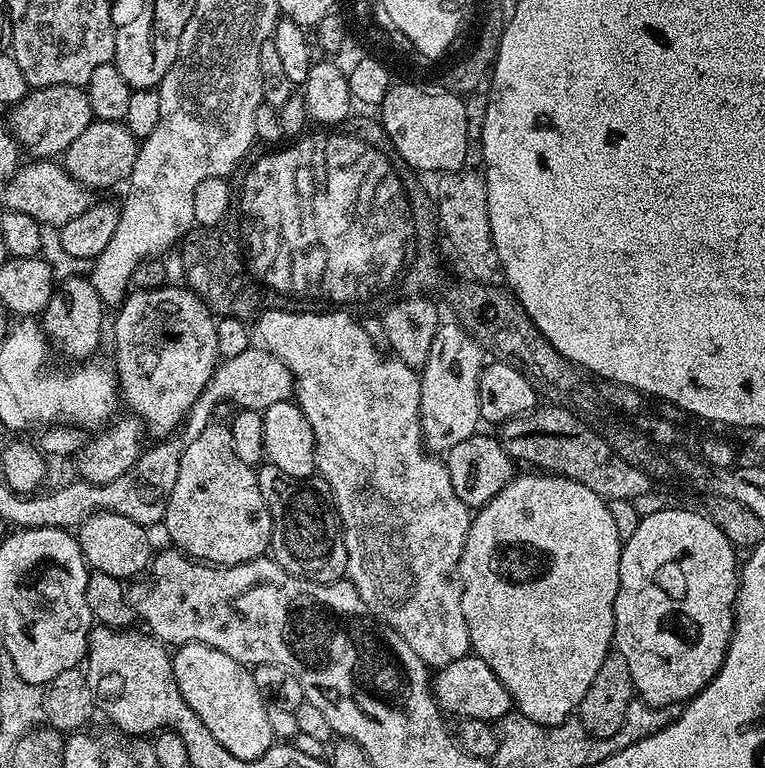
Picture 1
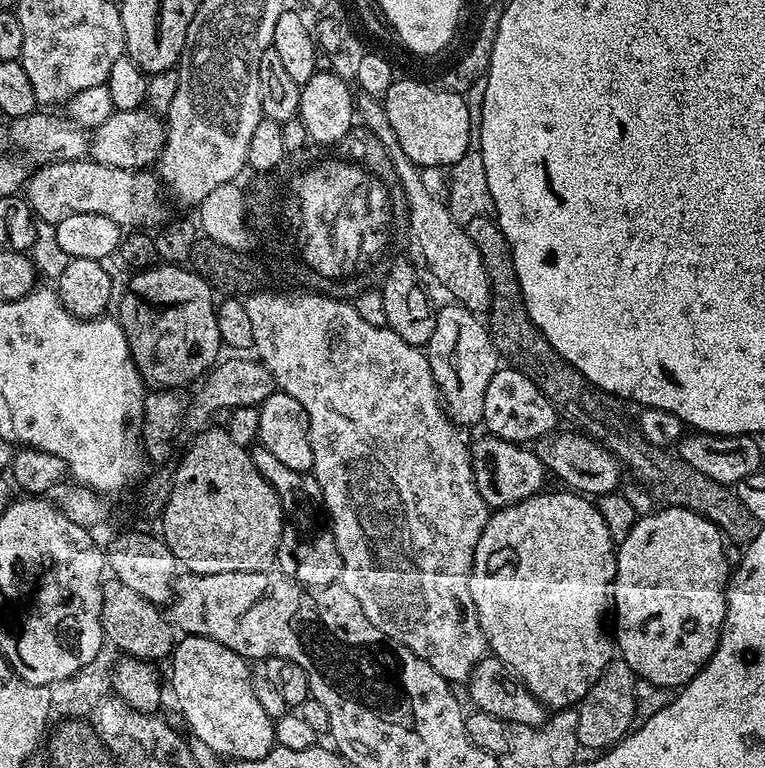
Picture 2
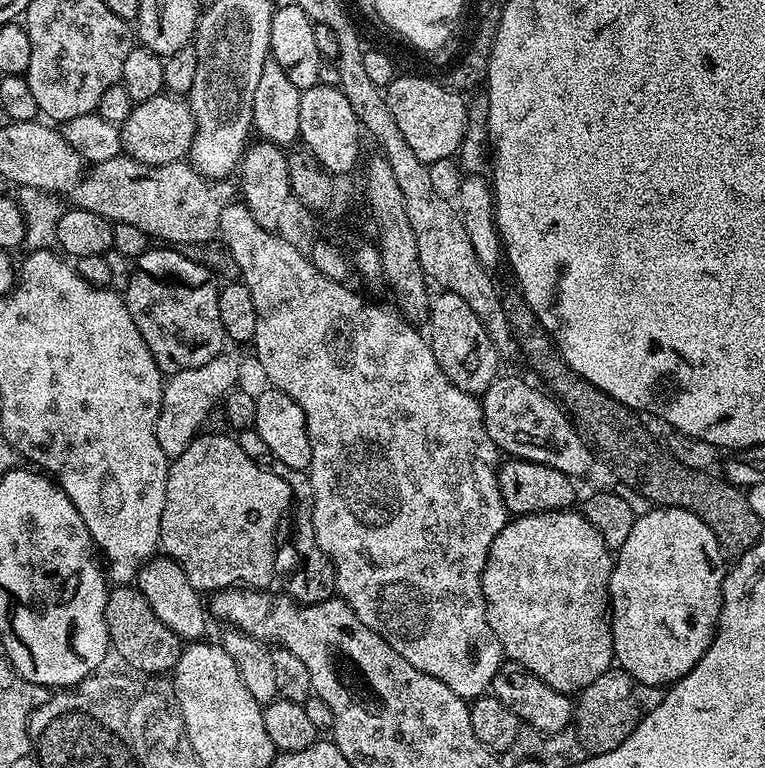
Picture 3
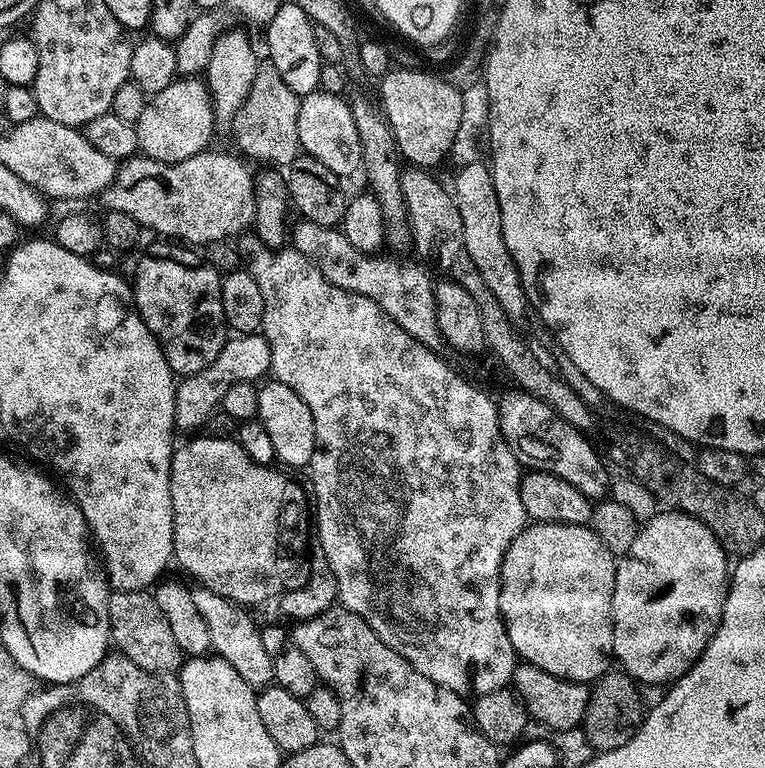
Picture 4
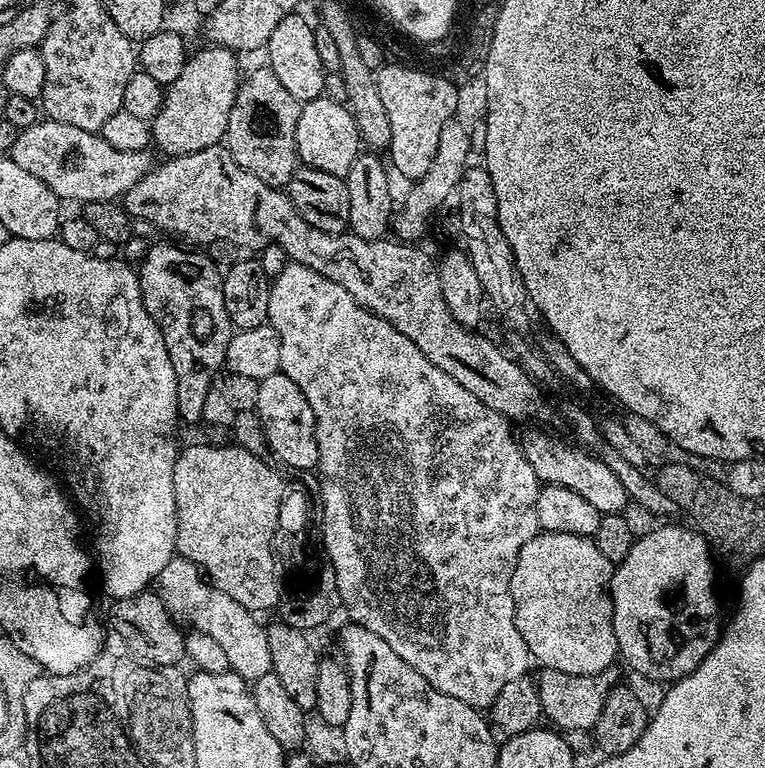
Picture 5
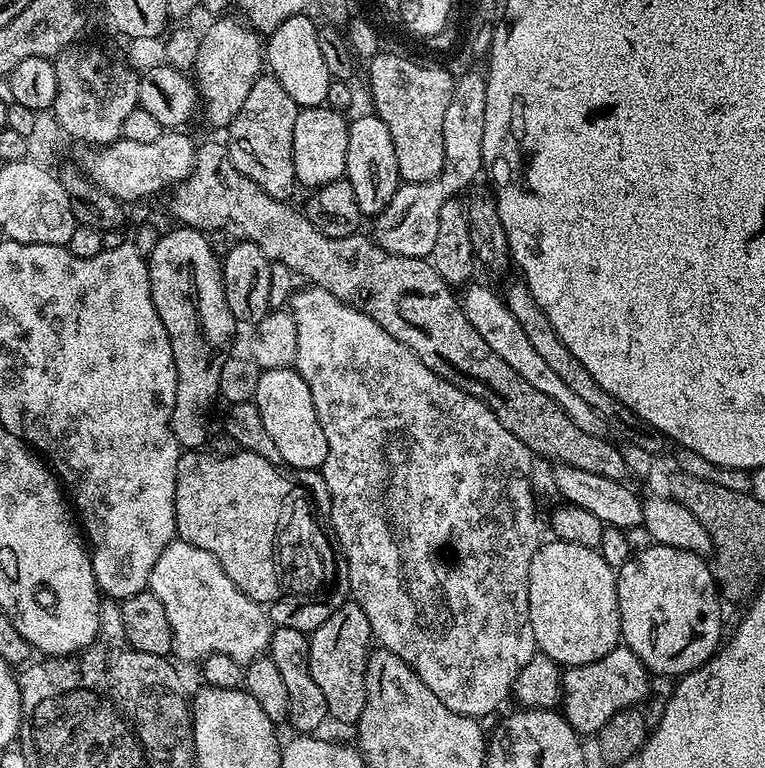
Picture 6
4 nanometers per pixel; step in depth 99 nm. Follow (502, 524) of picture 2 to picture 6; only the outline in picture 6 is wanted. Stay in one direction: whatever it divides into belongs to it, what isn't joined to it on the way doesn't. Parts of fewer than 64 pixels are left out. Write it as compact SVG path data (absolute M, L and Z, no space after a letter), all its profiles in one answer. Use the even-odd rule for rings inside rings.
M555 538L541 543L530 562L528 575L528 613L534 630L536 647L559 666L582 666L598 662L610 650L621 643L620 607L618 606L617 569L611 568L599 550L586 546L574 546L574 542Z

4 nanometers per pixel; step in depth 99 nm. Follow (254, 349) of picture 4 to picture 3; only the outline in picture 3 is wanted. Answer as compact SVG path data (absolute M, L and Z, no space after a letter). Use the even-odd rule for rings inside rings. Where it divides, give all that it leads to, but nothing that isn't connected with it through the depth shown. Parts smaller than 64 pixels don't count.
M223 352L202 366L194 366L190 370L173 372L167 377L162 406L160 407L160 445L170 458L175 458L195 440L200 428L208 420L212 407L219 405L229 392L237 387L236 379L240 376L240 362L236 355Z

